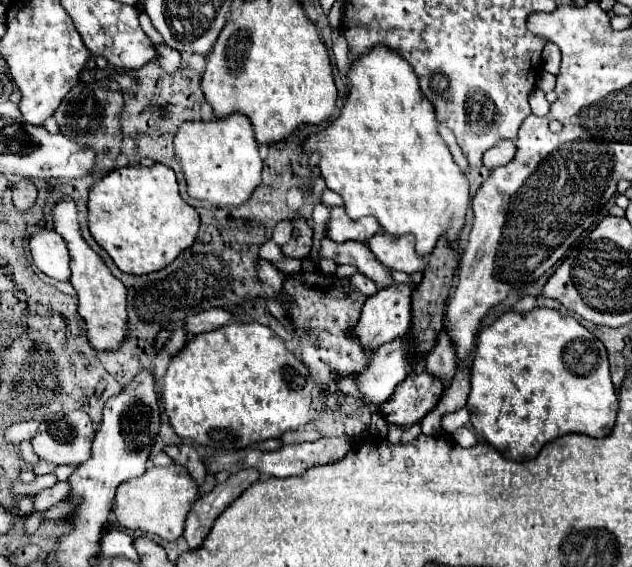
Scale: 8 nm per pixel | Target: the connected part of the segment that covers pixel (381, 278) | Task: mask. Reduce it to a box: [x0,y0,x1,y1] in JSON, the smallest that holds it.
[320,235,392,289]

